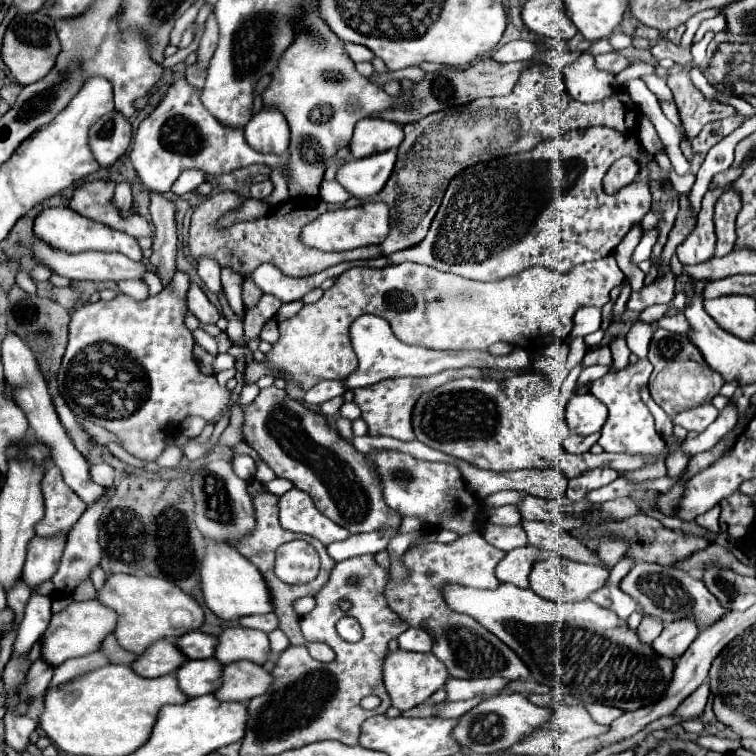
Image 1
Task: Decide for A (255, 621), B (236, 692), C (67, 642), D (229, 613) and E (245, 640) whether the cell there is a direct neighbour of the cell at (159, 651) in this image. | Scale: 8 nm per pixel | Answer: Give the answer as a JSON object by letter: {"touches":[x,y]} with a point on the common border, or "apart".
{"A":"apart","B":"apart","C":"apart","D":"apart","E":"apart"}

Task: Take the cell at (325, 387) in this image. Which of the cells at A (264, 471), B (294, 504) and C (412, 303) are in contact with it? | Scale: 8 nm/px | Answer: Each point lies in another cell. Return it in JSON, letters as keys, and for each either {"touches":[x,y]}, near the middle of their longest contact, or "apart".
{"A":"apart","B":"apart","C":{"touches":[322,380]}}

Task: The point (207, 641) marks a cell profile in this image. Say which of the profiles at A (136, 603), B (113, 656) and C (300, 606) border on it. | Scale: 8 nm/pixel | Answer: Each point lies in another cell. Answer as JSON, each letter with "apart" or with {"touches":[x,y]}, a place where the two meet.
{"A":{"touches":[188,632]},"B":"apart","C":"apart"}

